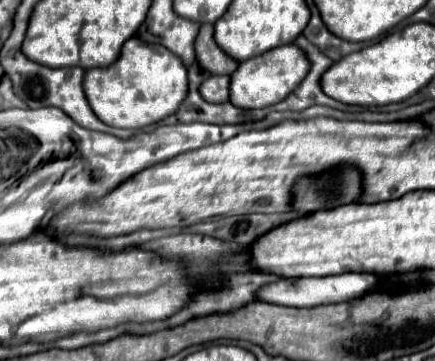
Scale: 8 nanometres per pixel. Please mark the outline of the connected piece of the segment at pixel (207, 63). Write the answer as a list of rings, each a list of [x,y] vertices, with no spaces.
[[[204,23],[200,27],[198,39],[196,39],[196,59],[202,69],[210,71],[212,75],[232,75],[238,67],[238,61],[226,55],[218,43],[214,41],[214,25]]]

